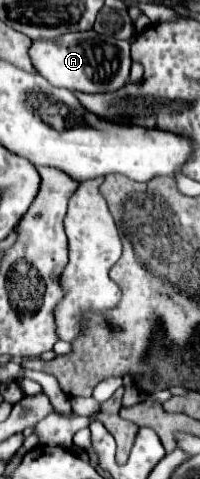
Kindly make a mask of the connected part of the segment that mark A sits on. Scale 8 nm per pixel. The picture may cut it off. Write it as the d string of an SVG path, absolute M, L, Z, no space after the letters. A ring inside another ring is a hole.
M91 31L59 35L53 41L31 41L29 47L33 67L55 87L65 87L83 93L107 93L123 87L129 81L131 39L119 41Z

